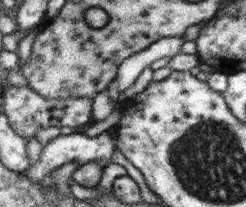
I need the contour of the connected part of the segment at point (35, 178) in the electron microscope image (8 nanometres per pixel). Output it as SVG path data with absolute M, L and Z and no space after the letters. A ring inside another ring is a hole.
M84 132L60 134L43 146L40 158L24 174L33 184L37 184L48 173L70 162L83 165L101 160L103 164L109 165L113 162L114 149L115 141L108 132L95 137L89 137Z

